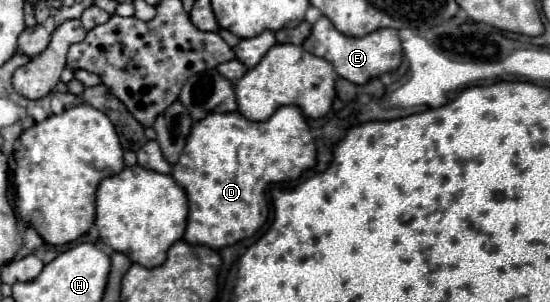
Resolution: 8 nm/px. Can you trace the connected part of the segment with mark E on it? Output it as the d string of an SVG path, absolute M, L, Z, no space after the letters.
M321 16L313 24L311 36L303 42L303 48L315 56L329 60L333 64L335 72L353 84L367 84L369 78L397 70L397 66L401 64L401 58L403 58L399 32L395 28L381 28L381 30L375 30L367 36L353 38L353 36L345 36L345 34L337 32L333 28L333 24L329 22L329 18L325 18L325 16Z

